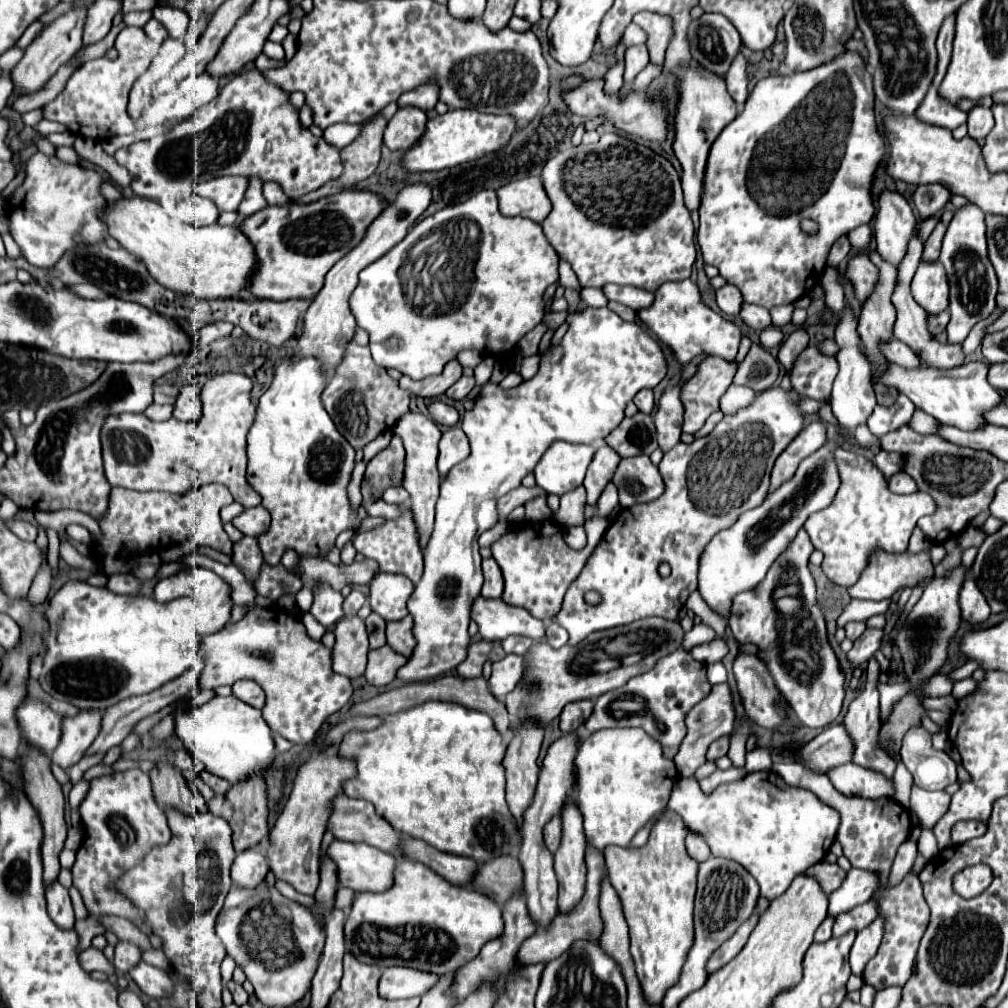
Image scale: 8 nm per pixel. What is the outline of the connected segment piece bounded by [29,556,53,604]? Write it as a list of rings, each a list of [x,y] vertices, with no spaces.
[[[45,556],[45,562],[41,564],[41,570],[35,574],[31,590],[29,590],[29,598],[33,604],[41,604],[43,600],[47,600],[49,588],[51,588],[51,578],[53,578],[53,572],[51,572],[51,566]]]

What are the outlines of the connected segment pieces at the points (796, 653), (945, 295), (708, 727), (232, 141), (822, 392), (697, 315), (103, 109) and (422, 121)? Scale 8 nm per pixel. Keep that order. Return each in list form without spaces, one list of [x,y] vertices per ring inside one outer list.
[[[799,530],[787,554],[771,566],[765,580],[733,598],[729,628],[737,642],[751,642],[759,648],[757,658],[767,664],[777,690],[793,706],[795,716],[805,716],[805,726],[809,728],[825,728],[839,716],[847,686],[839,658],[827,640],[827,624],[817,604],[815,580],[807,568],[813,550],[809,534]]]
[[[921,262],[915,278],[911,282],[911,294],[931,316],[947,310],[949,304],[949,282],[945,270],[939,262],[925,264]]]
[[[719,684],[713,686],[711,694],[705,698],[705,702],[699,702],[699,706],[695,706],[695,710],[691,710],[691,714],[687,714],[687,738],[683,740],[683,746],[679,748],[679,754],[675,756],[675,766],[681,778],[689,778],[693,776],[693,772],[705,764],[705,752],[709,748],[709,744],[725,734],[733,732],[733,724],[735,724],[735,710],[733,710],[733,696],[731,696],[731,688],[729,684]]]
[[[247,68],[241,74],[235,74],[213,98],[209,104],[197,108],[191,118],[173,126],[167,134],[155,136],[145,142],[135,142],[127,148],[121,148],[113,154],[119,166],[127,168],[131,174],[131,188],[137,196],[143,198],[159,198],[165,192],[173,192],[179,188],[179,182],[205,182],[217,176],[239,174],[239,176],[259,176],[263,182],[277,182],[283,192],[297,200],[307,192],[321,188],[325,182],[341,176],[341,156],[339,148],[325,142],[325,138],[317,138],[305,128],[299,120],[299,110],[289,102],[289,92],[281,90],[273,82],[269,82],[261,70]]]
[[[807,346],[793,362],[791,384],[803,396],[823,400],[827,398],[827,392],[831,392],[835,376],[837,376],[835,358],[823,358],[815,350],[815,346]]]
[[[691,280],[683,282],[665,282],[655,292],[655,302],[647,310],[639,310],[639,320],[667,346],[673,348],[675,358],[681,364],[687,364],[695,356],[701,354],[701,346],[707,354],[721,356],[727,362],[735,360],[735,354],[739,350],[741,342],[741,330],[731,320],[723,318],[721,314],[705,308],[699,296],[699,288]]]
[[[123,28],[119,32],[119,56],[117,60],[95,58],[87,60],[83,66],[75,70],[69,78],[63,92],[45,106],[45,118],[63,124],[69,132],[93,140],[107,140],[121,134],[131,134],[135,130],[135,122],[127,112],[129,92],[133,82],[141,76],[141,72],[151,62],[151,38],[143,32],[143,28]]]
[[[415,106],[399,108],[393,114],[393,118],[387,122],[383,142],[385,142],[385,146],[389,146],[389,150],[405,152],[423,134],[425,124],[427,124],[427,116],[423,110],[419,110]]]

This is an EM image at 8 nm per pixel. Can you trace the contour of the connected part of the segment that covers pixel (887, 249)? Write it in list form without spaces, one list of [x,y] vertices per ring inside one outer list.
[[[883,190],[873,218],[873,240],[883,260],[893,262],[895,266],[903,260],[913,224],[915,214],[907,200],[895,190]]]

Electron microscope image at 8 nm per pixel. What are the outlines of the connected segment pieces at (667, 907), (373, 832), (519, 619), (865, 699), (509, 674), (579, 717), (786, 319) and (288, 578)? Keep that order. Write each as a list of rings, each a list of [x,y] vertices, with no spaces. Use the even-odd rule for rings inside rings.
[[[665,810],[663,818],[657,820],[655,826],[651,828],[649,842],[643,848],[607,846],[605,850],[609,880],[623,902],[623,912],[631,936],[629,952],[635,962],[637,980],[641,984],[643,998],[647,1000],[647,1004],[661,1004],[667,988],[671,988],[679,980],[681,968],[693,946],[693,898],[695,898],[697,862],[685,850],[685,836],[687,836],[687,828],[683,826],[683,822],[679,822],[679,818],[671,814],[671,810]]]
[[[339,794],[337,798],[333,798],[331,802],[331,814],[327,820],[327,830],[337,838],[337,840],[347,840],[347,842],[365,842],[369,846],[375,846],[379,850],[391,852],[395,858],[403,858],[401,856],[401,834],[395,832],[383,818],[379,818],[375,814],[375,808],[367,802],[367,800],[353,800],[347,798],[345,794]]]
[[[477,598],[471,618],[479,624],[483,640],[503,640],[507,636],[525,636],[531,640],[545,638],[545,622],[533,618],[529,610],[519,606],[507,606],[501,598],[485,600]]]
[[[871,658],[867,662],[867,686],[865,690],[851,702],[845,718],[843,718],[843,724],[847,728],[847,732],[851,734],[853,738],[853,764],[859,764],[863,768],[873,768],[873,770],[879,770],[883,774],[887,774],[887,778],[893,778],[893,772],[895,772],[895,762],[883,752],[879,750],[877,746],[877,732],[879,732],[879,726],[881,726],[881,720],[879,720],[879,692],[877,692],[877,680],[879,680],[879,664],[875,658]]]
[[[509,654],[507,658],[503,658],[499,662],[493,662],[493,674],[489,678],[491,694],[503,702],[505,696],[519,682],[521,674],[523,674],[523,658],[521,656]]]
[[[577,700],[573,704],[567,704],[561,712],[561,730],[563,734],[569,734],[569,732],[575,732],[575,730],[581,730],[585,720],[591,716],[591,710],[593,710],[593,700]]]
[[[793,304],[787,306],[777,306],[775,310],[771,310],[771,318],[773,318],[773,326],[785,326],[791,322],[791,314],[793,314]]]
[[[263,564],[263,570],[259,574],[259,578],[255,580],[255,588],[257,588],[257,594],[261,596],[267,596],[271,600],[277,600],[281,594],[285,592],[299,592],[303,586],[301,578],[289,574],[283,566],[277,566],[277,568],[271,568],[267,564]]]

